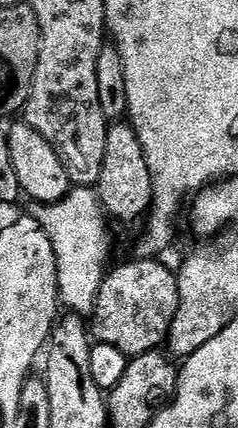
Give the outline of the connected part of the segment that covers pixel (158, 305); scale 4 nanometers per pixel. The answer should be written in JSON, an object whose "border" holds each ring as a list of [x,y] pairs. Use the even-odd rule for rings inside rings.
{"border":[[[157,259],[132,260],[126,265],[114,264],[102,276],[91,314],[92,336],[102,345],[119,347],[130,359],[154,352],[166,340],[179,305],[177,275],[172,268],[160,265]]]}

